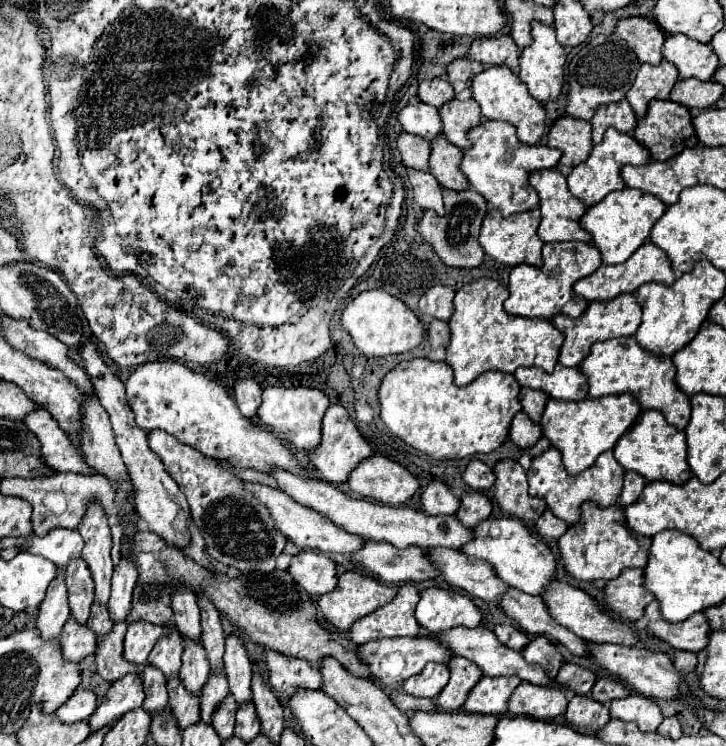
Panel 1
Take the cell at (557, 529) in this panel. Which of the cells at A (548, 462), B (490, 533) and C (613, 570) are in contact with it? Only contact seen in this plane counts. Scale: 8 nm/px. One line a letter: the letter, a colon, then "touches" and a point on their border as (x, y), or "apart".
A: touches (556, 516)
B: touches (537, 534)
C: touches (564, 532)

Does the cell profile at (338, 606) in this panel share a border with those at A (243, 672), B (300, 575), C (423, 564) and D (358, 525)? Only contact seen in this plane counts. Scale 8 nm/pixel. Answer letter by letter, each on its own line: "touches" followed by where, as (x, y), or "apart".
A: apart
B: touches (331, 589)
C: touches (379, 578)
D: apart

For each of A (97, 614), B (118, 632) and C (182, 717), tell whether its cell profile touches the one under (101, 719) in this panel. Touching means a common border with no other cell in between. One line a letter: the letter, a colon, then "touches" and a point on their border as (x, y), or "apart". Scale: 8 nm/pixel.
A: apart
B: touches (125, 675)
C: apart

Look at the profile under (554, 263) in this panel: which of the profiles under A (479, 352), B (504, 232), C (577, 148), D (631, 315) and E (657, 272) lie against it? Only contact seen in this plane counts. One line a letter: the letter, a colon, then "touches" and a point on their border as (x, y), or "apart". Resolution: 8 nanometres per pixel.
A: touches (519, 315)
B: touches (533, 265)
C: apart
D: touches (569, 315)
E: touches (580, 279)

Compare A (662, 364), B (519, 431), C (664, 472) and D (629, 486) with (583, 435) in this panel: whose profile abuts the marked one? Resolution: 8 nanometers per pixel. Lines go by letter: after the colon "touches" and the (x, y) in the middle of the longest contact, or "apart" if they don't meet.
A: touches (619, 393)
B: touches (540, 429)
C: touches (626, 430)
D: apart

